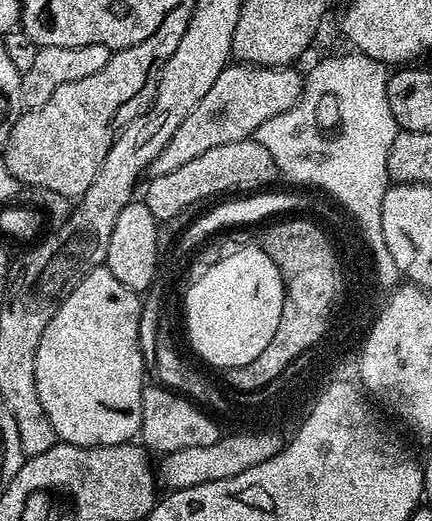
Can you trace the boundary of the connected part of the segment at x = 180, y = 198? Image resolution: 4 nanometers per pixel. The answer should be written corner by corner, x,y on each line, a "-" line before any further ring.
254,138
239,140
238,142
226,142
226,146
214,146
214,150
206,150
206,154
198,154
186,166
178,166
178,170
170,170
170,174
152,176
149,179
148,189
142,193
145,206
154,214
159,222
166,218
174,218
174,214
182,214
186,206
199,205
200,200
209,196
216,198
221,193
216,184
236,180
240,174
266,174
270,172
270,150
262,146

